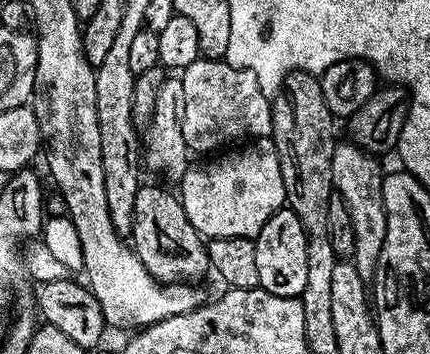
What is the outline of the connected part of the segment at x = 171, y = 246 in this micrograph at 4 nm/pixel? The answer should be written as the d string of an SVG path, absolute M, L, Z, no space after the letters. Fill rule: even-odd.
M139 185L134 205L134 226L129 237L134 238L132 249L144 268L163 284L190 284L193 278L202 278L210 270L206 242L182 207L177 193L169 194L162 186Z

